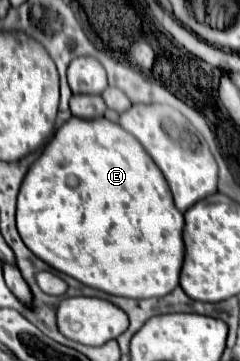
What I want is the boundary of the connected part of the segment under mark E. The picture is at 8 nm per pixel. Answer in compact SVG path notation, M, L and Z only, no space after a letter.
M71 117L65 125L61 125L57 129L55 137L51 139L51 143L43 149L41 157L31 165L31 169L27 173L27 179L23 179L23 185L21 185L21 191L19 191L19 197L17 197L17 229L19 229L19 235L21 235L23 243L39 259L43 259L53 269L81 281L87 287L105 291L109 295L119 295L119 297L131 297L131 299L163 297L179 285L179 273L181 273L183 255L185 255L185 245L183 237L181 237L184 225L184 213L177 211L177 207L173 205L169 185L167 185L163 173L159 171L159 167L153 163L153 159L145 153L141 143L131 133L127 133L121 125L117 125L113 121L107 121L105 117L93 119L93 121Z

